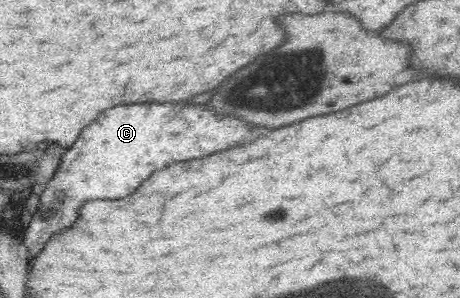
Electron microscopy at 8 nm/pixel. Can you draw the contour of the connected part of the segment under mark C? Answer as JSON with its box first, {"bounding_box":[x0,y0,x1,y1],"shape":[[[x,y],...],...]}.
{"bounding_box":[21,101,257,261],"shape":[[[191,101],[127,103],[103,111],[62,154],[59,169],[40,195],[37,209],[24,222],[21,231],[29,249],[29,261],[43,251],[51,235],[77,221],[77,211],[87,201],[127,197],[157,169],[167,167],[171,161],[187,161],[225,151],[255,129],[257,127],[243,123],[233,115],[223,115],[207,105],[195,105]]]}

